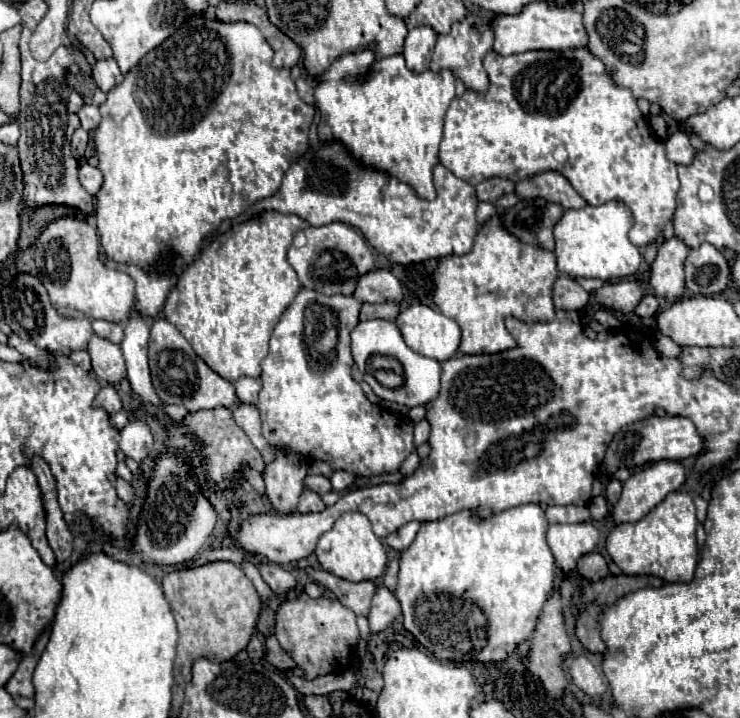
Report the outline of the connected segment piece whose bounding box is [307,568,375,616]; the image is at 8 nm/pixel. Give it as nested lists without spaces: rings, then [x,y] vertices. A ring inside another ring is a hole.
[[[307,570],[309,576],[313,576],[313,580],[325,588],[329,588],[347,608],[351,608],[355,614],[363,614],[367,616],[369,608],[371,608],[371,600],[375,594],[375,584],[371,580],[363,580],[363,582],[349,582],[343,580],[339,576],[333,576],[331,572],[325,570]]]

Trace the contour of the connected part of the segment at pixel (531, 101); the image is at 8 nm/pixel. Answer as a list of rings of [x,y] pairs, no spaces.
[[[587,48],[569,52],[535,50],[511,56],[489,52],[483,64],[489,74],[489,90],[475,92],[467,88],[461,98],[451,102],[445,116],[439,162],[471,186],[495,176],[519,182],[555,170],[563,174],[591,206],[607,204],[607,200],[623,202],[633,214],[629,240],[635,246],[653,242],[677,208],[679,178],[677,166],[665,158],[663,140],[651,134],[631,90],[619,88],[605,70],[605,64]]]

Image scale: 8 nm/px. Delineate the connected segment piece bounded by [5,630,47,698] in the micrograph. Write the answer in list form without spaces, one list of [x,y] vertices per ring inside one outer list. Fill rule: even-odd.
[[[45,630],[45,634],[37,640],[37,644],[33,646],[33,650],[31,650],[27,656],[23,656],[17,672],[15,672],[15,674],[11,676],[11,680],[5,684],[5,690],[7,690],[9,694],[13,694],[13,696],[23,696],[23,698],[33,698],[33,696],[35,696],[33,684],[31,684],[31,676],[33,676],[33,670],[35,670],[41,654],[43,654],[43,650],[45,650],[45,642],[47,642],[45,636],[47,636],[47,630]]]

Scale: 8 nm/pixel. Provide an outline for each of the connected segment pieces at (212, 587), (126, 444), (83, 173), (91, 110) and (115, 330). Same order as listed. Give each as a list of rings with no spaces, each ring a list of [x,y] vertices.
[[[207,562],[195,568],[179,568],[169,572],[161,586],[179,632],[173,672],[177,686],[189,682],[191,666],[199,656],[231,660],[239,650],[247,648],[261,612],[261,598],[241,566],[233,562]]]
[[[133,416],[131,422],[121,430],[121,440],[119,448],[123,450],[125,456],[141,462],[143,458],[149,456],[153,450],[153,434],[147,422],[139,416]]]
[[[83,164],[83,166],[79,168],[79,180],[81,180],[83,188],[85,188],[91,196],[95,196],[95,194],[99,192],[101,184],[103,184],[101,170],[99,170],[99,168],[93,168],[93,166],[89,166],[89,164]]]
[[[85,104],[81,110],[79,110],[79,120],[81,120],[81,126],[85,130],[95,130],[97,124],[101,122],[101,116],[99,116],[99,108],[93,106],[93,104]]]
[[[93,320],[91,324],[93,324],[95,334],[105,336],[107,340],[113,340],[115,344],[121,344],[123,338],[125,338],[125,332],[123,332],[123,326],[121,326],[121,324],[107,322],[107,320]]]

